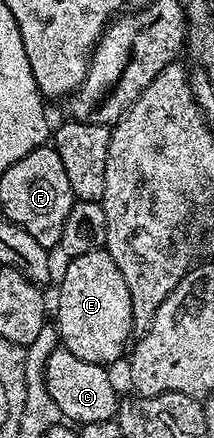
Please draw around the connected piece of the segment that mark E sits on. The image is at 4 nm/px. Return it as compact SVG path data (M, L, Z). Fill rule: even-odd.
M104 248L90 254L78 254L67 261L64 277L60 280L60 293L56 296L54 327L59 343L82 362L112 366L129 347L133 339L130 286L122 278L122 270ZM132 336L132 337L131 337ZM128 339L129 344L128 344ZM128 344L128 345L127 345Z

